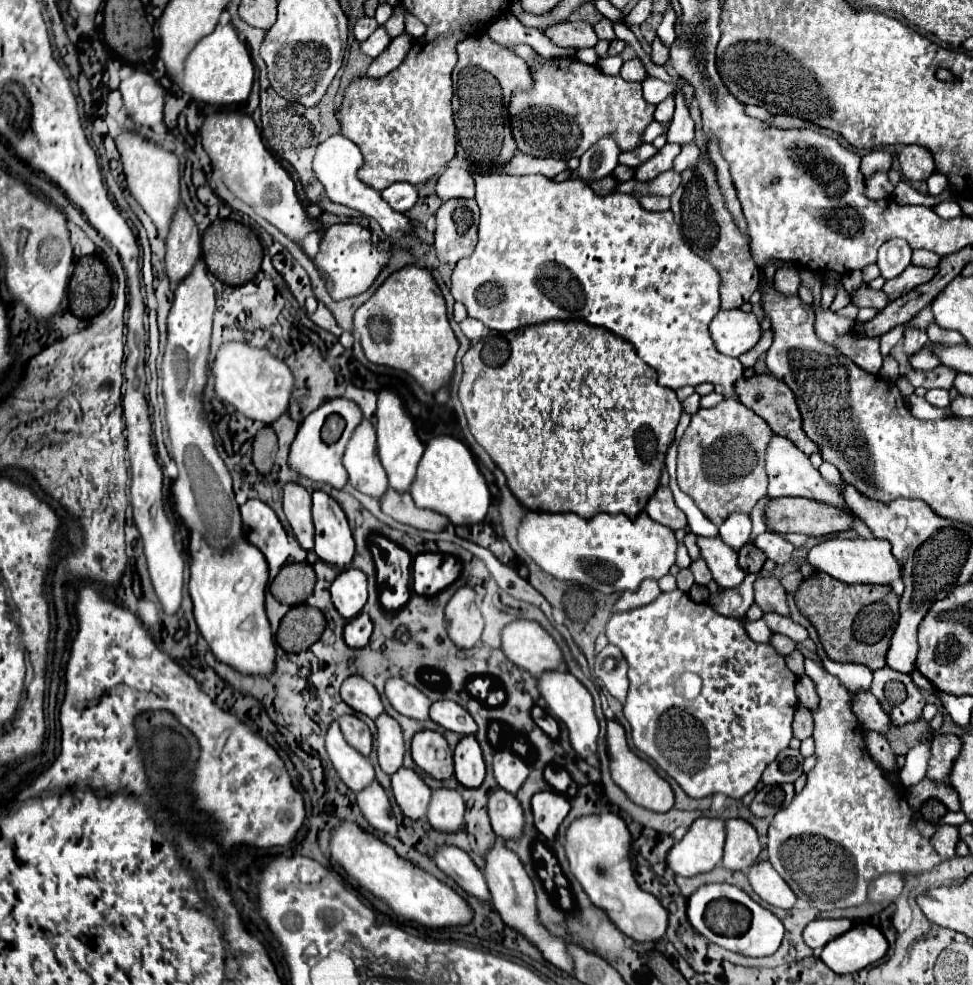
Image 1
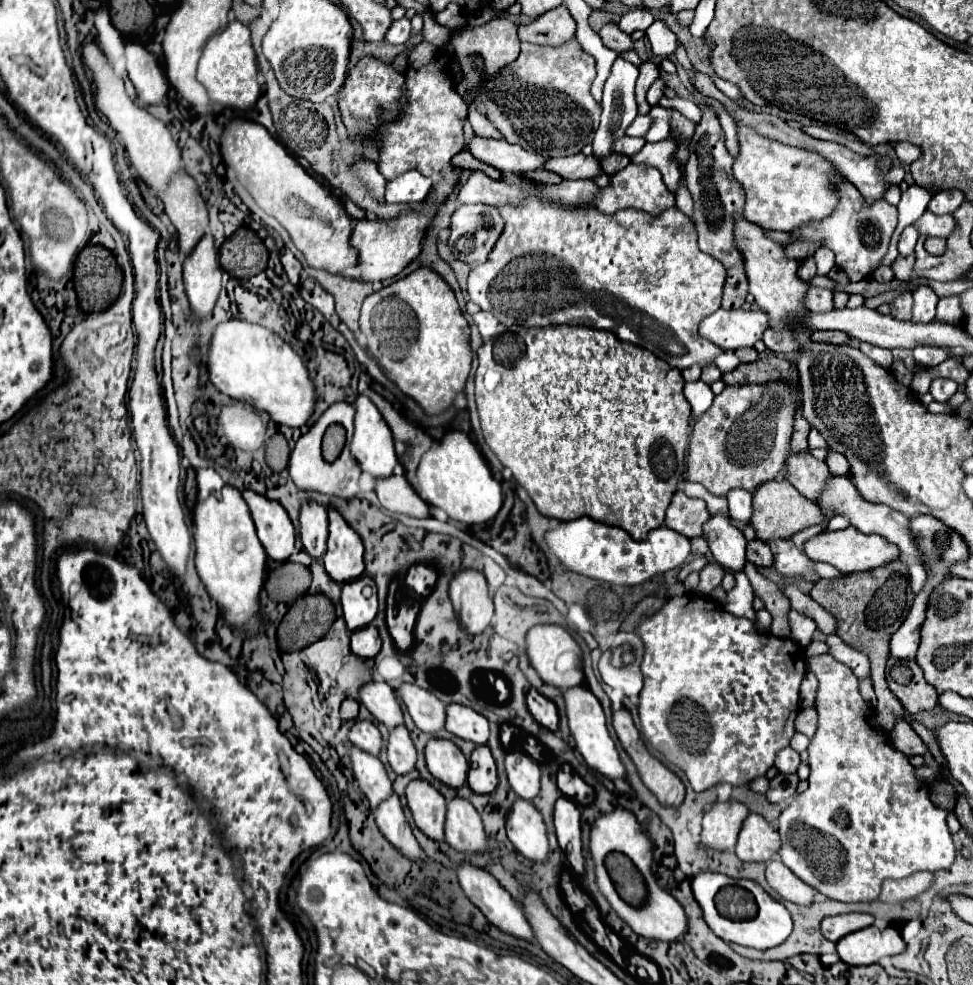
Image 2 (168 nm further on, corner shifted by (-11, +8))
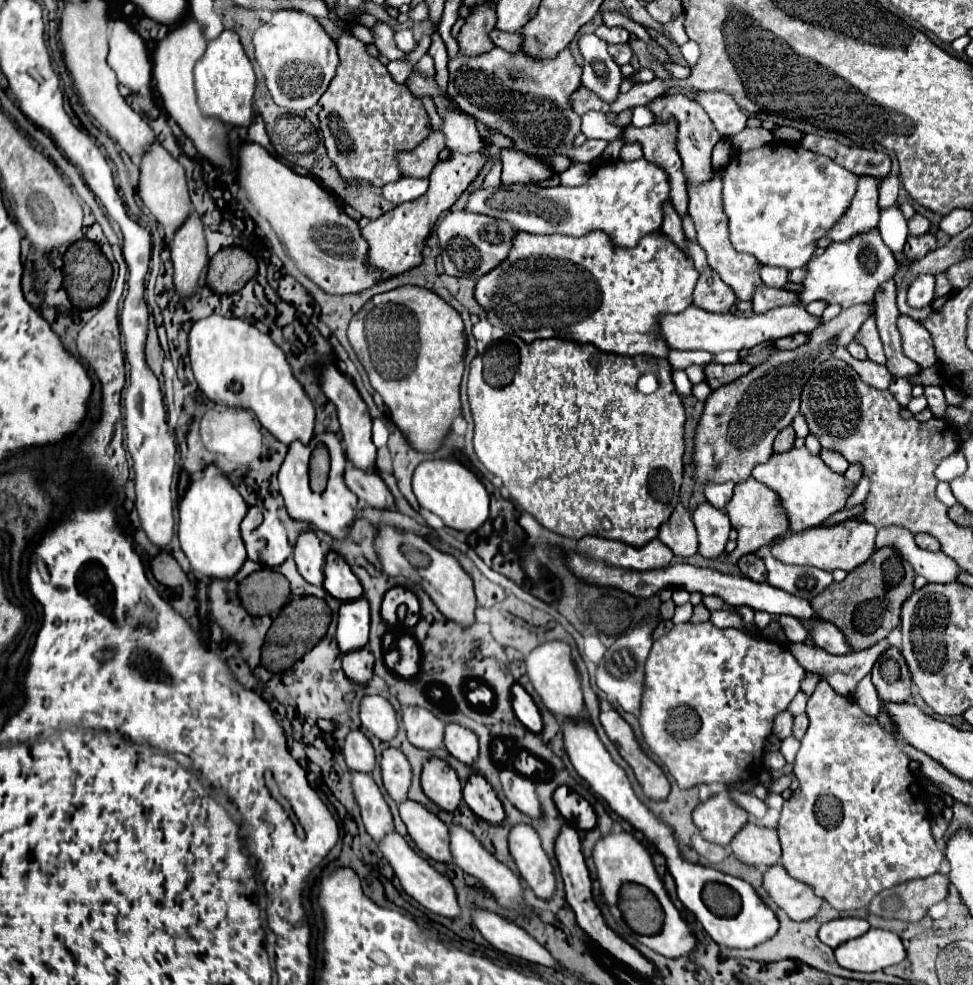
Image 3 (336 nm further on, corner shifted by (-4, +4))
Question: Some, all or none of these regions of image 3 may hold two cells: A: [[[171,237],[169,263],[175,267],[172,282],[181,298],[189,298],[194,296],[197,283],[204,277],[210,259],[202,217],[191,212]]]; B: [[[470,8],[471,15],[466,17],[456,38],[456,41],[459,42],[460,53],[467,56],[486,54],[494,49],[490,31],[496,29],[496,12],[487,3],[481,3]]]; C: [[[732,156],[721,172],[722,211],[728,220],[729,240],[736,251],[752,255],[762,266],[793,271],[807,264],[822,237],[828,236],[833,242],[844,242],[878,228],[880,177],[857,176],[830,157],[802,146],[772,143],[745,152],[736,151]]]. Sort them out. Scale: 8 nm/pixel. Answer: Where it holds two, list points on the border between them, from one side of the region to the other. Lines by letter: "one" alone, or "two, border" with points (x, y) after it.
A: one
B: one
C: two, border (859, 176), (857, 188), (850, 205), (827, 232), (828, 235)

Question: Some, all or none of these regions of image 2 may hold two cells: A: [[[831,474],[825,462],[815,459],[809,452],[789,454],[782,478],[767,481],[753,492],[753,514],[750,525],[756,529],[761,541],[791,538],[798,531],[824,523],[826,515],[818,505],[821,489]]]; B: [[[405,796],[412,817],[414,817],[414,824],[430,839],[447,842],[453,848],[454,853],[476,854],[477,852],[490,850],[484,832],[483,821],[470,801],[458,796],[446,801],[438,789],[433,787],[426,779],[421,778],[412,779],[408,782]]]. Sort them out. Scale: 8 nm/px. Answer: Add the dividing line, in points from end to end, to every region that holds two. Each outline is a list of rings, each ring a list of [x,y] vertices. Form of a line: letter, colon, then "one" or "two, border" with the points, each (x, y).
A: two, border (781, 478), (787, 480), (809, 500), (816, 502)
B: two, border (447, 801), (445, 803), (443, 821), (444, 840)

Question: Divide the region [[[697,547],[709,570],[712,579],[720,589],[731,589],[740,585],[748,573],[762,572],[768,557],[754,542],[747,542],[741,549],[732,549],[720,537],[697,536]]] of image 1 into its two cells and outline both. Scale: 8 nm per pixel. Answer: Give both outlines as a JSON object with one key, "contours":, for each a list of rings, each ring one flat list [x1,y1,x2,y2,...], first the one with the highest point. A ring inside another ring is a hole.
{"contours":[[[697,536,697,547,709,570,712,579,720,589,731,589,740,585,745,579,745,572,740,569,736,549,724,543,720,537]],[[747,542,741,549,737,550,738,563,740,569,743,569,745,574,762,572,763,564,768,557,761,551,754,542]]]}

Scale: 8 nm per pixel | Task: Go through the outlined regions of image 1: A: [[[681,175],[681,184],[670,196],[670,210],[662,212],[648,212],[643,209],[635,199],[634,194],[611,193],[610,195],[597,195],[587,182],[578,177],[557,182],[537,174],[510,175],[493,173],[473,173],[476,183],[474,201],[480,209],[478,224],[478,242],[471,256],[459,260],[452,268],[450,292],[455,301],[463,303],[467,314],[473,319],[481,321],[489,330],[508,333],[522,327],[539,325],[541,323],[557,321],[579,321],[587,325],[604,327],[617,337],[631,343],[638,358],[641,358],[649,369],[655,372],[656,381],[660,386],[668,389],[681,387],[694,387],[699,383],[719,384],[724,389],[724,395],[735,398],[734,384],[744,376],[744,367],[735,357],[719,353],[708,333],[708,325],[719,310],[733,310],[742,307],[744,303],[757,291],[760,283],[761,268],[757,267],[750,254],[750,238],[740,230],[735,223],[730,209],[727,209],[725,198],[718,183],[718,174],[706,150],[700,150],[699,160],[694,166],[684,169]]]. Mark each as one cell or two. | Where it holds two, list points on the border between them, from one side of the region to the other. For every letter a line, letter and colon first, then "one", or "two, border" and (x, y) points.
A: two, border (670, 209), (686, 244), (706, 260), (720, 276), (720, 309)

